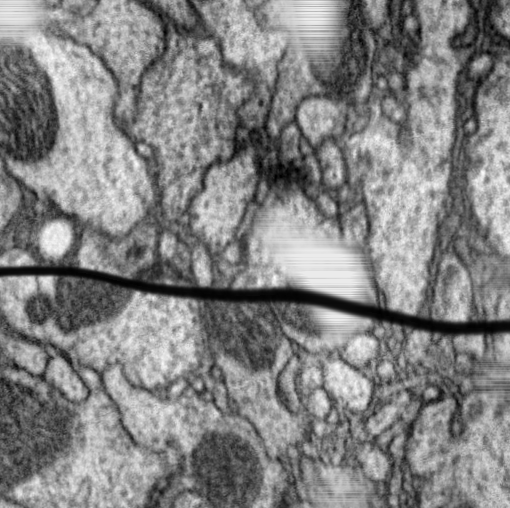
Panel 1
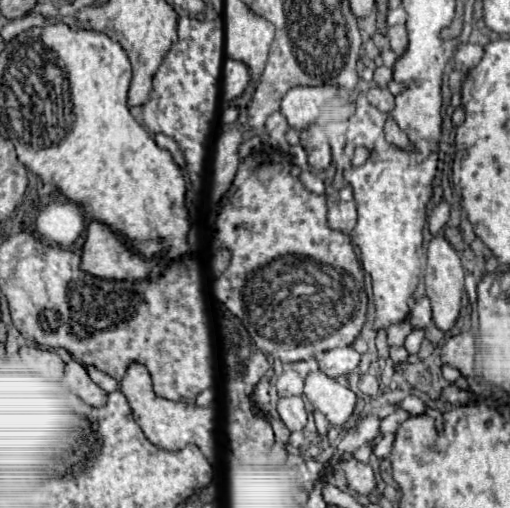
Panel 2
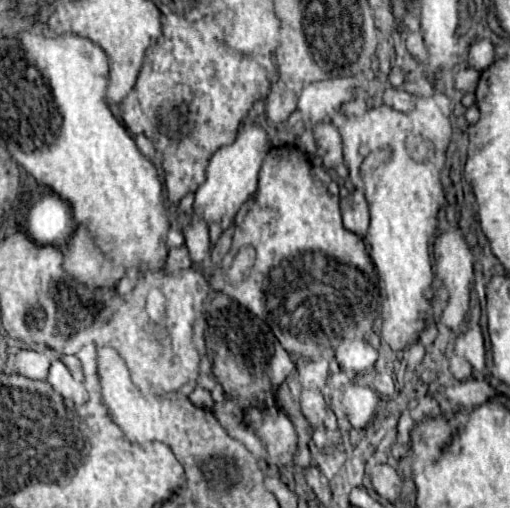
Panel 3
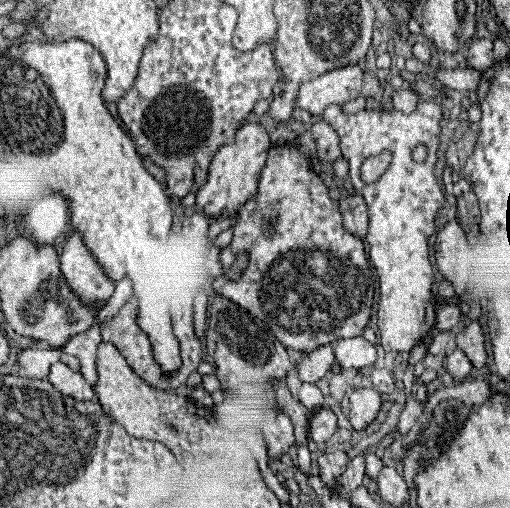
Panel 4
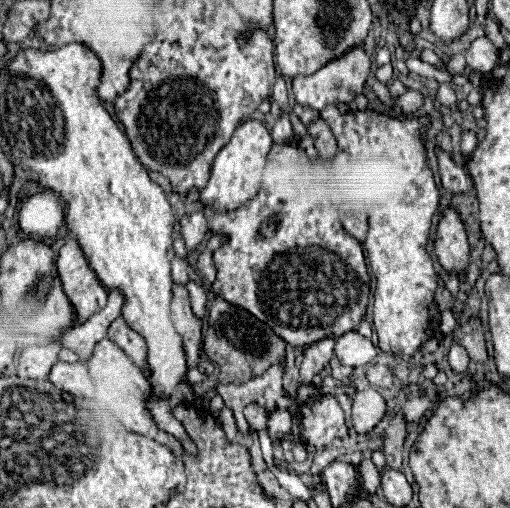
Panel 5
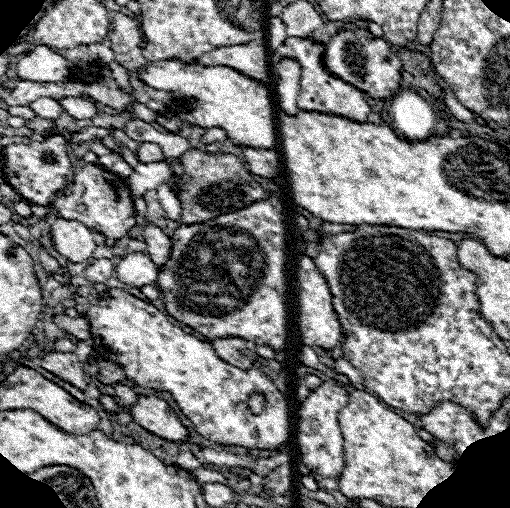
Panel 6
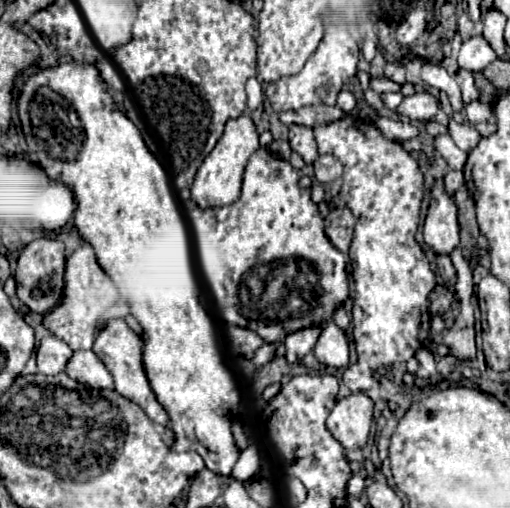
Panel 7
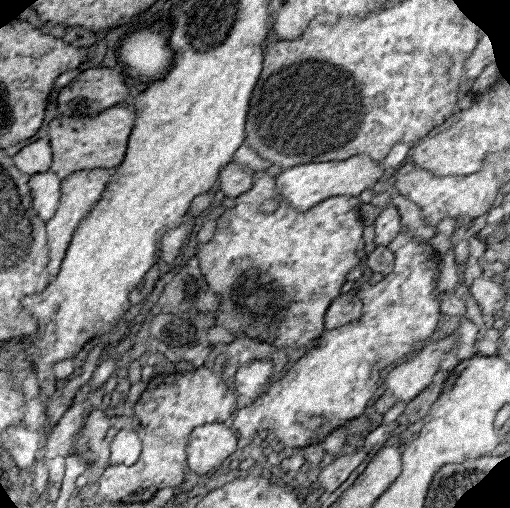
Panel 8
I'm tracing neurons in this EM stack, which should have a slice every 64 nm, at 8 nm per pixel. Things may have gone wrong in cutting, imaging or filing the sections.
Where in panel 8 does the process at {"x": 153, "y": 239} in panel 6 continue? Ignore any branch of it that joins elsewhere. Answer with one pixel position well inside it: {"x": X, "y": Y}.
{"x": 242, "y": 350}

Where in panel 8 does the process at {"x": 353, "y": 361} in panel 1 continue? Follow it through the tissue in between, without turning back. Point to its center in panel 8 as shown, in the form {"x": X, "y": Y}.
{"x": 252, "y": 376}

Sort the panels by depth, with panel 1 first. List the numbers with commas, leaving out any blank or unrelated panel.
1, 2, 3, 4, 5, 6, 7, 8

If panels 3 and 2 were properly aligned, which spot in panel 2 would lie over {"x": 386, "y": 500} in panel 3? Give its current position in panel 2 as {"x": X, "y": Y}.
{"x": 368, "y": 500}

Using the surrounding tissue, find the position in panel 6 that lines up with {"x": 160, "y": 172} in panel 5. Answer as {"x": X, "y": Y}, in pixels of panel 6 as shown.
{"x": 358, "y": 234}

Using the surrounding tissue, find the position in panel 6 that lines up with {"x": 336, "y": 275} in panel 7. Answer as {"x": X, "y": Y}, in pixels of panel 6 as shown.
{"x": 198, "y": 318}

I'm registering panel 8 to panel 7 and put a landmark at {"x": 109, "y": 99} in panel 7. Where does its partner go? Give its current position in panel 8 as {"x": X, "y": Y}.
{"x": 265, "y": 35}

